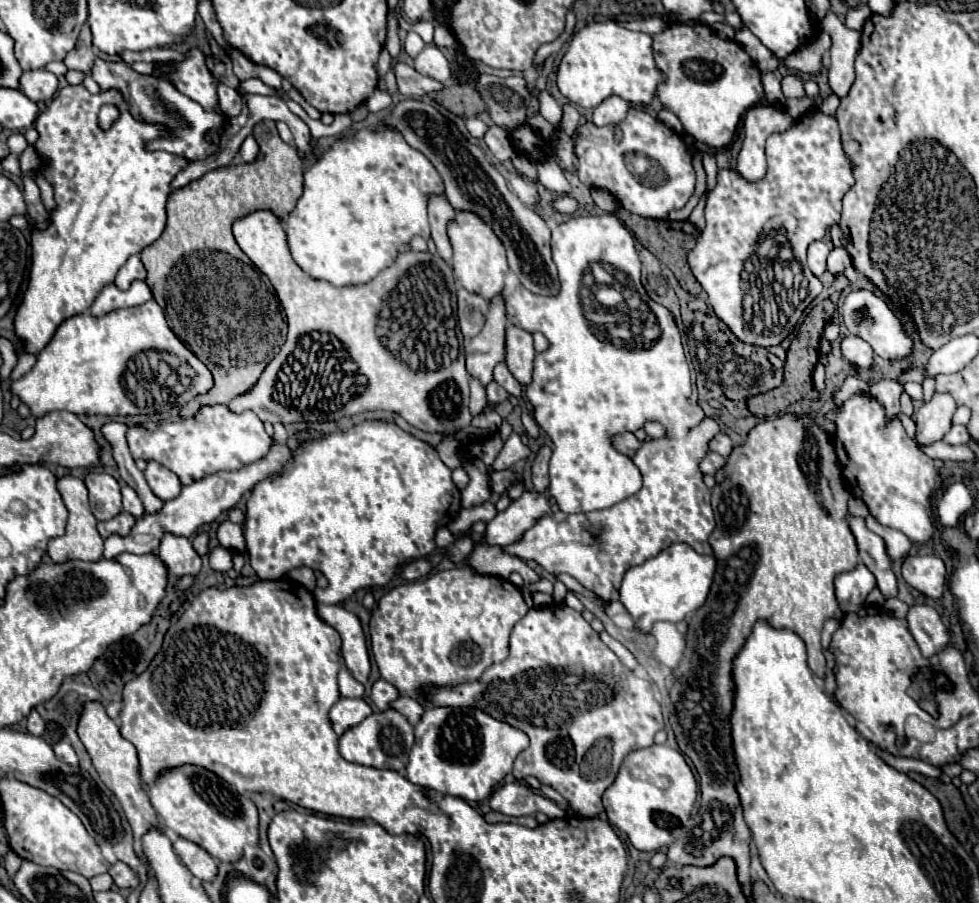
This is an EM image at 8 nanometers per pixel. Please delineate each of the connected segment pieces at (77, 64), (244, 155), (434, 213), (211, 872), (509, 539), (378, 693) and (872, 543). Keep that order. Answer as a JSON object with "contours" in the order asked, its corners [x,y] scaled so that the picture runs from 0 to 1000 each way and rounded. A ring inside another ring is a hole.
{"contours":[[[[85,28],[77,54],[66,63],[66,72],[68,76],[79,76],[91,83],[95,68],[97,68],[97,59],[95,59],[95,48],[93,48],[93,32],[91,28]]],[[[254,150],[254,152],[248,156],[248,161],[246,161],[246,165],[244,165],[244,172],[246,172],[246,176],[248,176],[250,181],[260,178],[260,174],[265,172],[265,161],[263,161],[263,156],[258,154],[258,150]]],[[[440,218],[440,227],[438,227],[438,247],[440,247],[440,262],[446,271],[446,280],[453,289],[461,289],[463,276],[457,262],[457,249],[465,243],[465,234],[461,231],[461,227],[457,227],[455,218]]],[[[181,927],[177,931],[177,940],[183,945],[189,960],[205,976],[218,976],[222,971],[222,967],[224,967],[222,953],[209,940],[203,940],[203,936],[199,936],[187,927]]],[[[536,544],[530,553],[526,553],[516,566],[508,568],[495,586],[495,595],[491,601],[518,606],[532,597],[532,592],[546,581],[546,577],[555,570],[563,568],[557,548],[546,544]]],[[[387,752],[387,754],[381,759],[379,776],[383,779],[383,783],[385,783],[387,787],[395,787],[395,785],[397,785],[397,779],[403,776],[406,772],[408,772],[408,765],[406,765],[399,756]]],[[[865,570],[865,579],[875,599],[877,619],[892,632],[892,637],[896,641],[896,650],[902,657],[902,661],[904,663],[916,661],[916,639],[912,635],[910,619],[904,608],[904,599],[884,584],[882,573]]]]}

